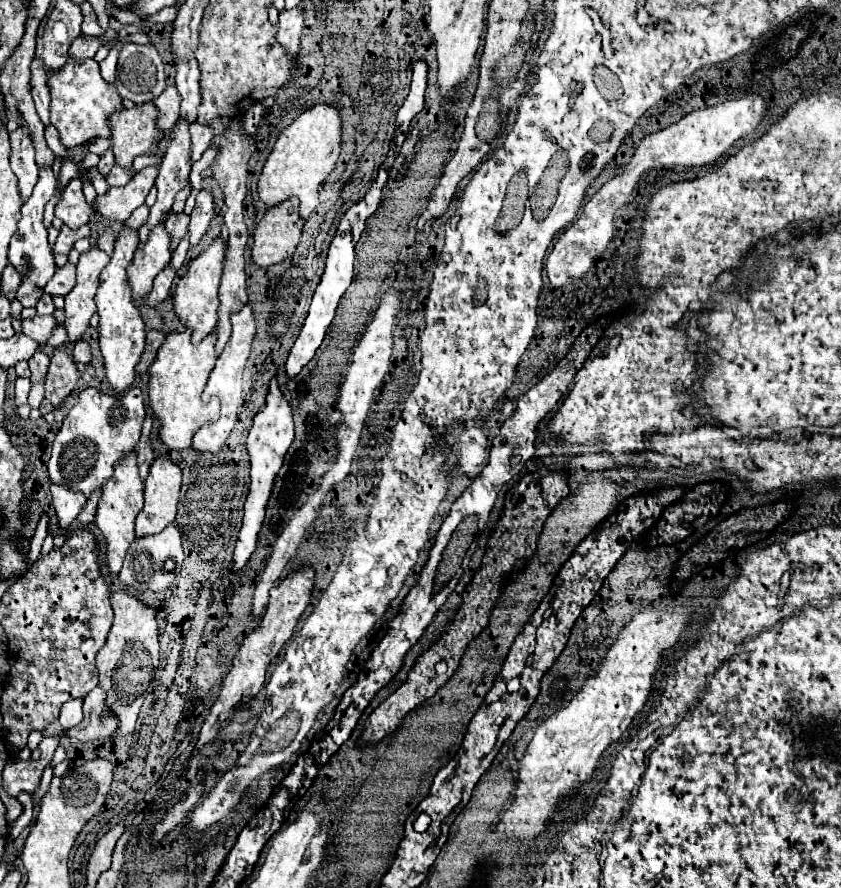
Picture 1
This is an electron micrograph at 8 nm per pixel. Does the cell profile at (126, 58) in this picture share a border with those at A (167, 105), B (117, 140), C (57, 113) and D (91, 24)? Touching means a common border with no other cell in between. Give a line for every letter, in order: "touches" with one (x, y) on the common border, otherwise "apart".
A: touches (160, 93)
B: touches (141, 103)
C: touches (118, 93)
D: apart

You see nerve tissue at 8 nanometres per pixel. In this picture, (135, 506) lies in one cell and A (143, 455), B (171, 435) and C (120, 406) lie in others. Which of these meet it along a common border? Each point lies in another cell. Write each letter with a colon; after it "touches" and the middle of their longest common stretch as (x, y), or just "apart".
A: touches (137, 466)
B: apart
C: touches (114, 465)

